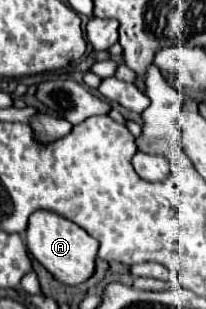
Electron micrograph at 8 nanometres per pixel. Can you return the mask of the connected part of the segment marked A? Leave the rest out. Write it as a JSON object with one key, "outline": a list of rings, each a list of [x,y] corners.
{"outline":[[[36,211],[30,217],[26,229],[26,247],[30,255],[48,269],[56,281],[64,285],[80,285],[94,275],[96,269],[96,251],[98,241],[94,241],[80,225],[52,213],[52,211]]]}

